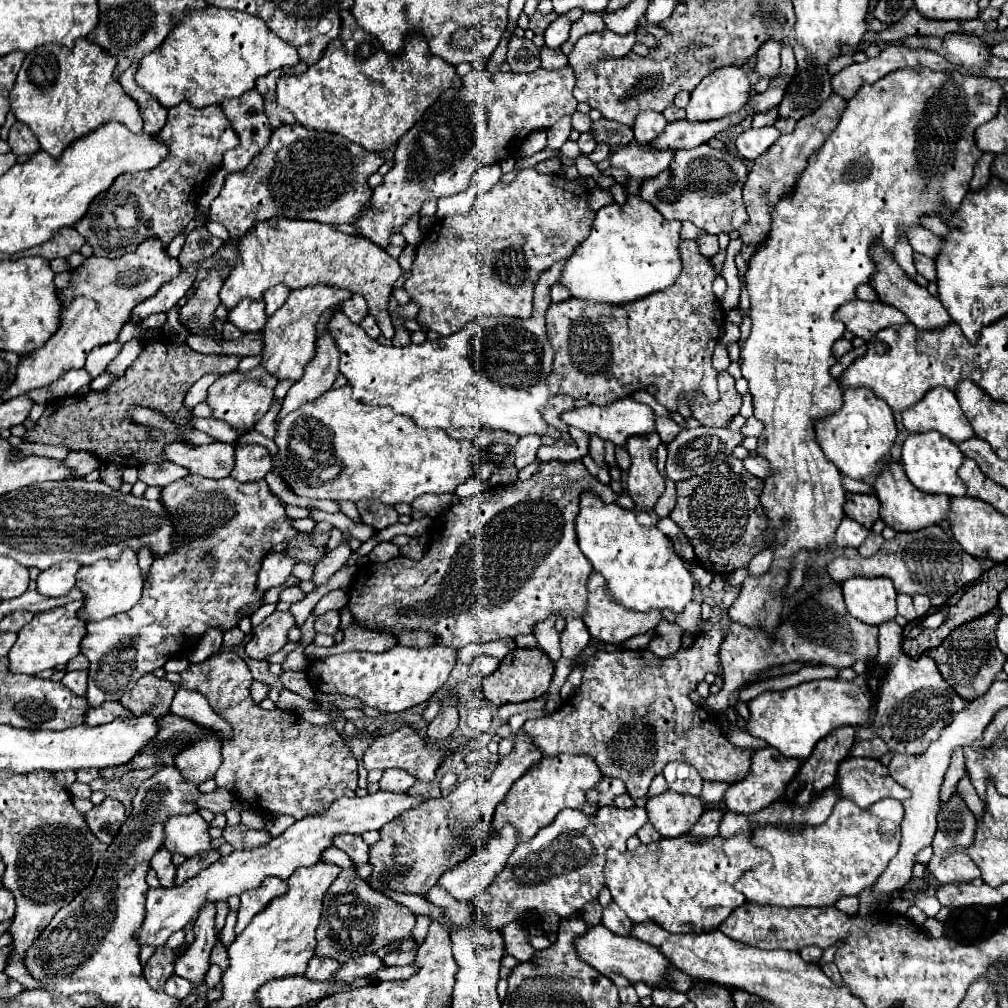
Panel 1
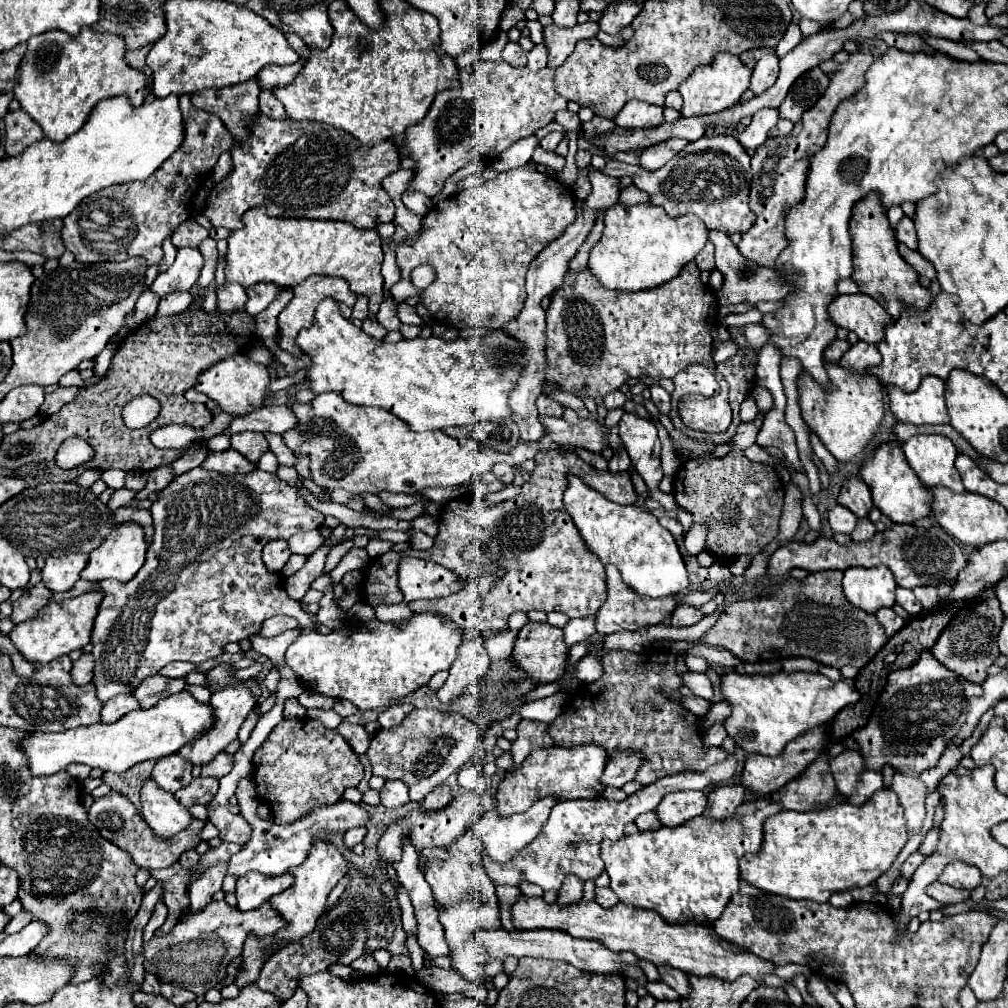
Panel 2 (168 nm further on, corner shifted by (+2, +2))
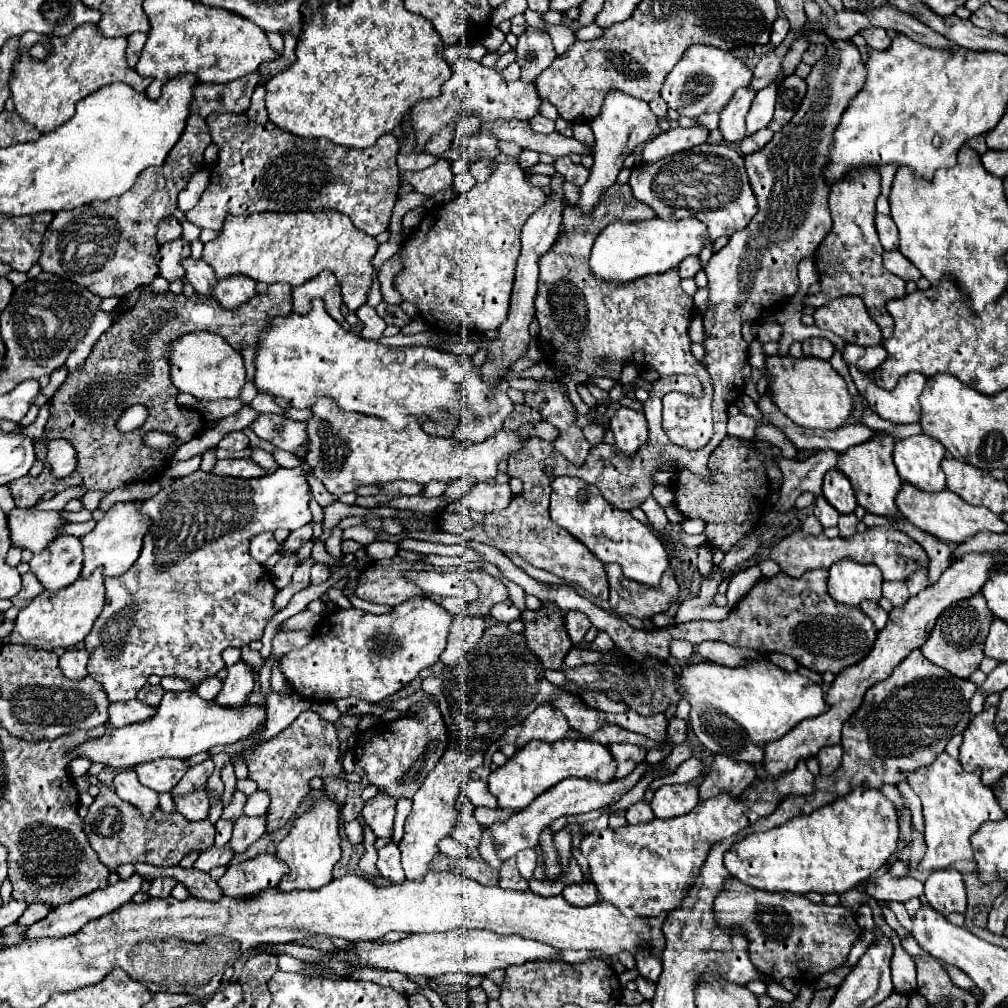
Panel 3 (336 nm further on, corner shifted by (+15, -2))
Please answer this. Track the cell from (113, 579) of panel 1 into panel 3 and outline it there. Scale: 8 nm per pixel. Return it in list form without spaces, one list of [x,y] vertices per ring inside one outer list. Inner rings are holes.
[[[117,503],[113,505],[101,521],[97,521],[97,527],[81,537],[83,543],[83,571],[81,577],[87,577],[95,569],[103,569],[103,577],[119,577],[123,575],[137,559],[143,543],[143,535],[149,529],[149,519],[139,513],[139,507],[135,503]]]

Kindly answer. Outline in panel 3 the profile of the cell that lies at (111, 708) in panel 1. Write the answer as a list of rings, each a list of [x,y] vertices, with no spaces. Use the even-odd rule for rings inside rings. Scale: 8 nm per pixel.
[[[129,699],[129,701],[115,701],[109,703],[109,725],[111,727],[125,727],[129,723],[137,723],[141,719],[147,719],[149,715],[153,715],[153,707],[147,707],[145,703],[137,701],[137,699]]]

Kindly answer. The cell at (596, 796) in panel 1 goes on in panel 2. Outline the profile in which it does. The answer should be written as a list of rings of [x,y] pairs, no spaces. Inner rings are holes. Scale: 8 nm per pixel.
[[[618,751],[618,755],[610,757],[600,781],[602,785],[622,787],[636,777],[638,767],[642,767],[642,755],[634,751]]]

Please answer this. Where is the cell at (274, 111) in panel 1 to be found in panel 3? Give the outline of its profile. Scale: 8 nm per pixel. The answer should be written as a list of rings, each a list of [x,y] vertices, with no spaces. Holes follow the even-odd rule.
[[[257,85],[255,91],[253,91],[253,97],[251,97],[251,105],[247,109],[247,115],[249,119],[253,119],[255,123],[267,123],[267,107],[265,107],[265,87],[263,85]]]

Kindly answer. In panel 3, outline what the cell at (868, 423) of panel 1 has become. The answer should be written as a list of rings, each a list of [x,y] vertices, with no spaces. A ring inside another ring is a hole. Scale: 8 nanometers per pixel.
[[[767,357],[767,367],[771,371],[769,393],[773,403],[785,413],[795,425],[805,429],[839,429],[853,411],[853,397],[849,395],[847,381],[823,359],[791,359],[787,357]]]

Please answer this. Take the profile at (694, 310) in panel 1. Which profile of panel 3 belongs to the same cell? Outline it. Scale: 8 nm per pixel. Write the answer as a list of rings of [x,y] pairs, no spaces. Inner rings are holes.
[[[613,185],[609,191],[603,193],[601,203],[589,219],[577,219],[577,211],[573,211],[571,205],[563,209],[563,227],[573,227],[569,235],[561,235],[553,249],[539,259],[539,289],[537,289],[537,321],[541,325],[539,333],[539,345],[543,351],[543,357],[551,365],[567,365],[569,369],[577,369],[587,373],[589,377],[609,377],[609,379],[619,379],[623,367],[627,363],[637,363],[637,367],[653,367],[661,377],[673,375],[673,373],[691,373],[701,379],[705,385],[705,395],[699,399],[699,415],[695,417],[663,417],[663,429],[667,437],[685,449],[703,449],[711,437],[713,437],[713,381],[707,373],[707,369],[693,357],[689,345],[689,333],[687,327],[693,319],[695,305],[693,299],[681,289],[681,277],[679,269],[669,269],[661,275],[651,275],[645,279],[637,279],[633,283],[625,283],[625,287],[605,287],[605,283],[597,283],[593,275],[589,275],[589,253],[595,241],[595,235],[607,227],[613,221],[641,221],[641,219],[651,219],[653,209],[647,207],[645,203],[633,199],[631,187],[629,185]],[[603,357],[607,361],[597,363],[593,359]]]

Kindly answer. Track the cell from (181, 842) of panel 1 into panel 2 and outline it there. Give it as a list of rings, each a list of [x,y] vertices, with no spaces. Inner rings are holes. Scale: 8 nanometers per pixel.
[[[146,779],[140,789],[142,815],[156,835],[172,837],[174,833],[186,829],[192,821],[188,807],[180,805],[172,793],[162,791],[152,779]]]

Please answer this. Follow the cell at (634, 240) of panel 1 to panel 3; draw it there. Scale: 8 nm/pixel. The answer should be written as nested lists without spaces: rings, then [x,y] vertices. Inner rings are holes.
[[[647,219],[637,223],[611,223],[605,227],[591,249],[589,267],[591,273],[599,281],[615,281],[627,283],[647,275],[665,273],[677,267],[685,257],[699,255],[701,247],[705,245],[705,225],[697,219],[681,219],[681,221],[661,221],[661,219]]]

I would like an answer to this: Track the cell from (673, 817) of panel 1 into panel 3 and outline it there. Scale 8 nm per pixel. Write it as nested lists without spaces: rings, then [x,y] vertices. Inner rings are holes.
[[[663,785],[655,791],[651,809],[657,819],[671,819],[687,815],[697,807],[697,803],[699,797],[695,785]]]

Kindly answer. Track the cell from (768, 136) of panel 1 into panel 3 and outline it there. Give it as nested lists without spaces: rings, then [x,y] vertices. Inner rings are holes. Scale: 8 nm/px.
[[[769,85],[763,87],[757,97],[753,99],[753,105],[747,113],[747,135],[753,135],[759,129],[765,129],[773,117],[773,107],[775,107],[775,95],[777,87]]]

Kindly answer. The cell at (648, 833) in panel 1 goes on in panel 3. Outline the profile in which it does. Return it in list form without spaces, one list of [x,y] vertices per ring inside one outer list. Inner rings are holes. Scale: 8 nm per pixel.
[[[639,801],[639,803],[635,803],[635,805],[631,805],[631,807],[627,809],[625,819],[627,819],[629,825],[637,825],[637,823],[649,823],[649,821],[653,821],[655,817],[653,817],[651,807],[649,807],[645,801]]]

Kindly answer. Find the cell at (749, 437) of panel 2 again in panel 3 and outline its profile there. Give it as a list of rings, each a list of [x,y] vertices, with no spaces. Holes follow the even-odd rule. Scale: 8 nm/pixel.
[[[743,413],[737,417],[731,417],[727,423],[727,433],[729,437],[737,437],[743,441],[753,441],[755,439],[755,421]]]

